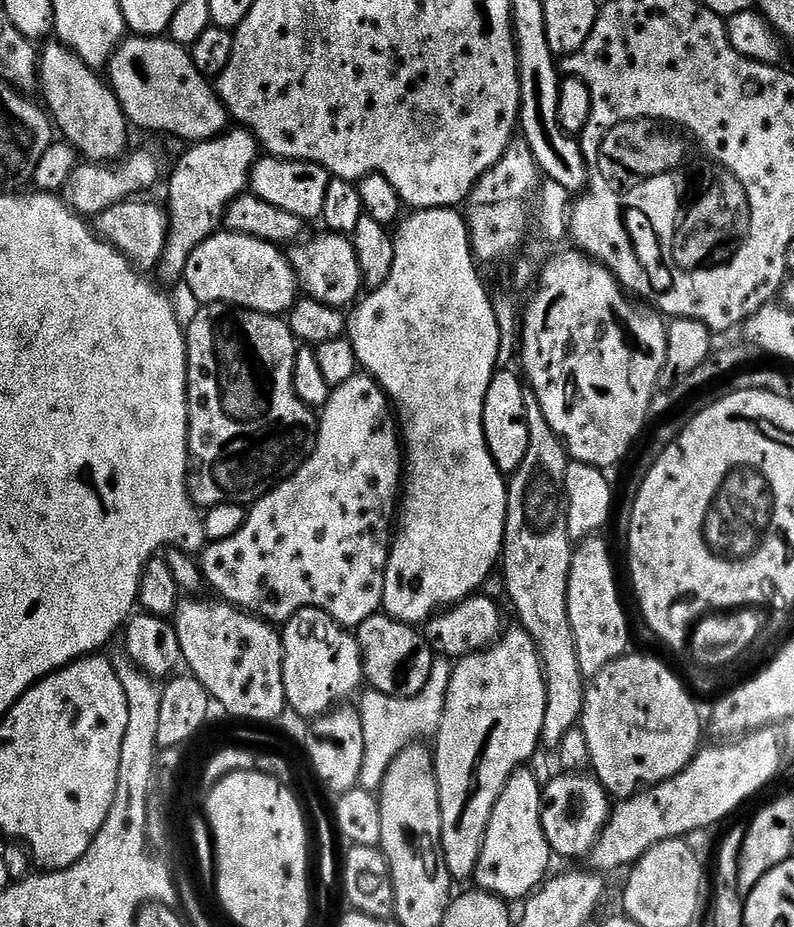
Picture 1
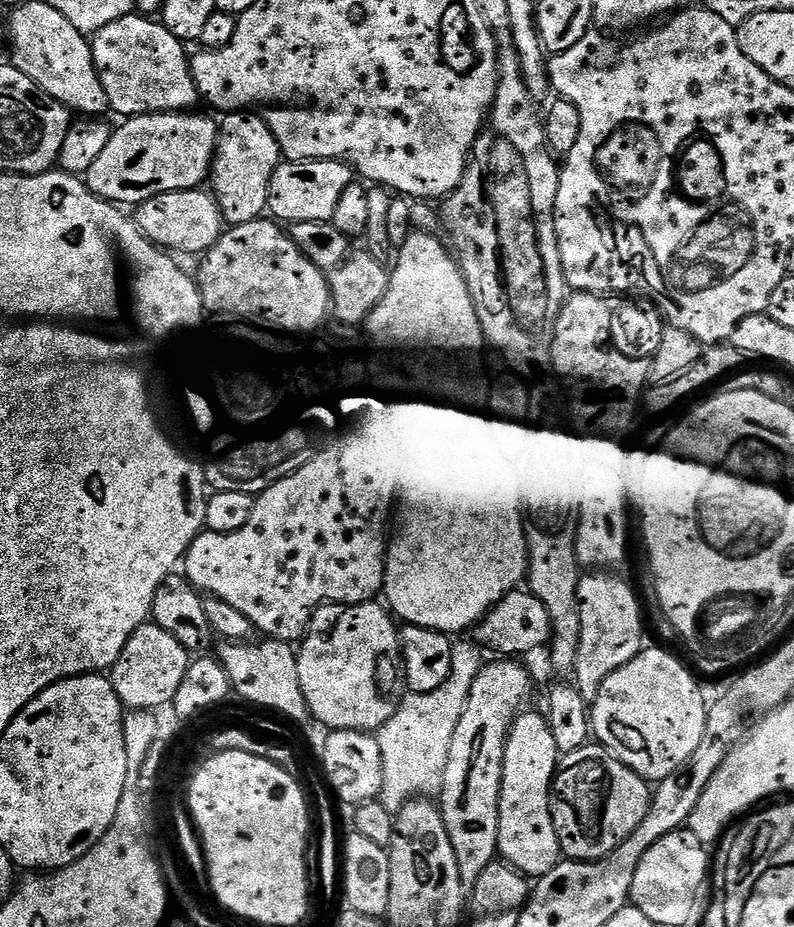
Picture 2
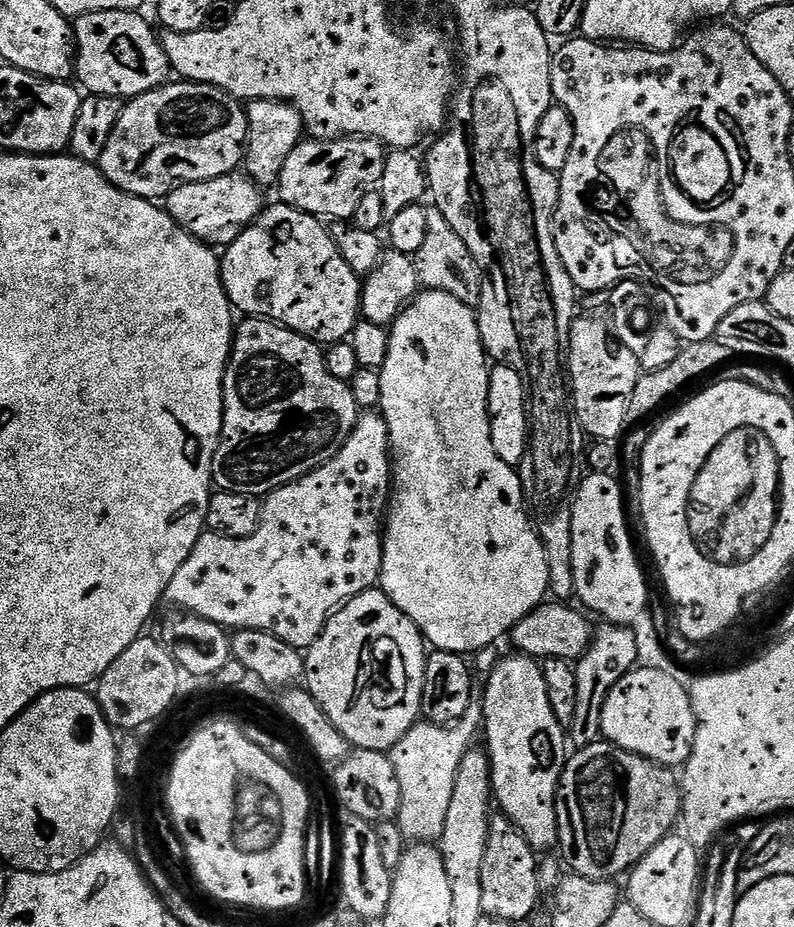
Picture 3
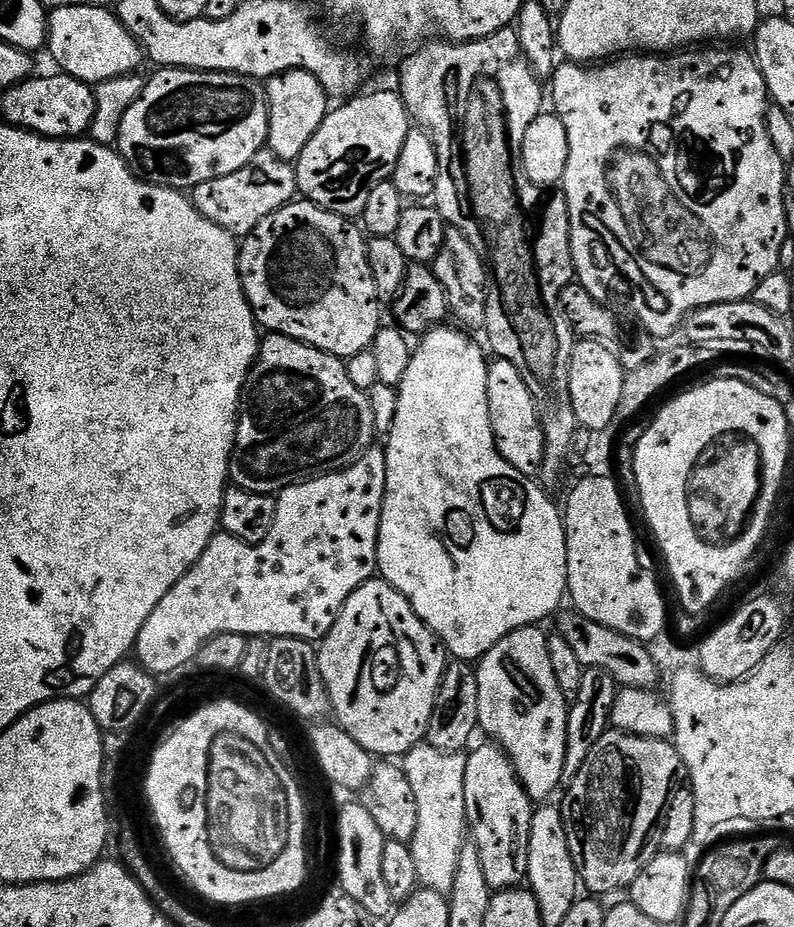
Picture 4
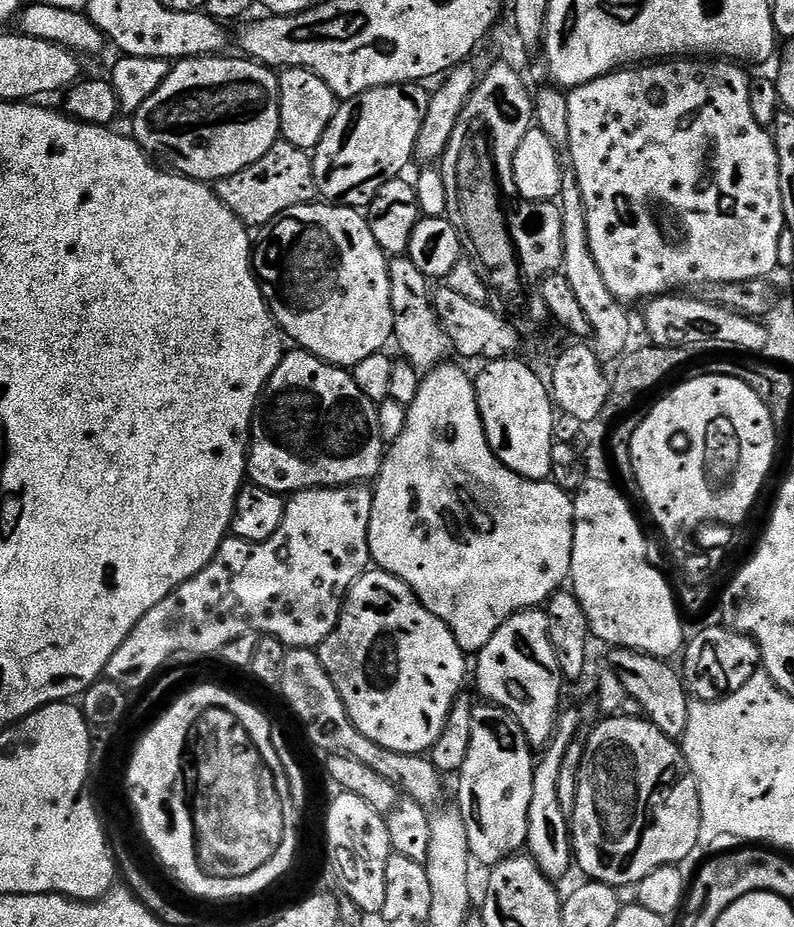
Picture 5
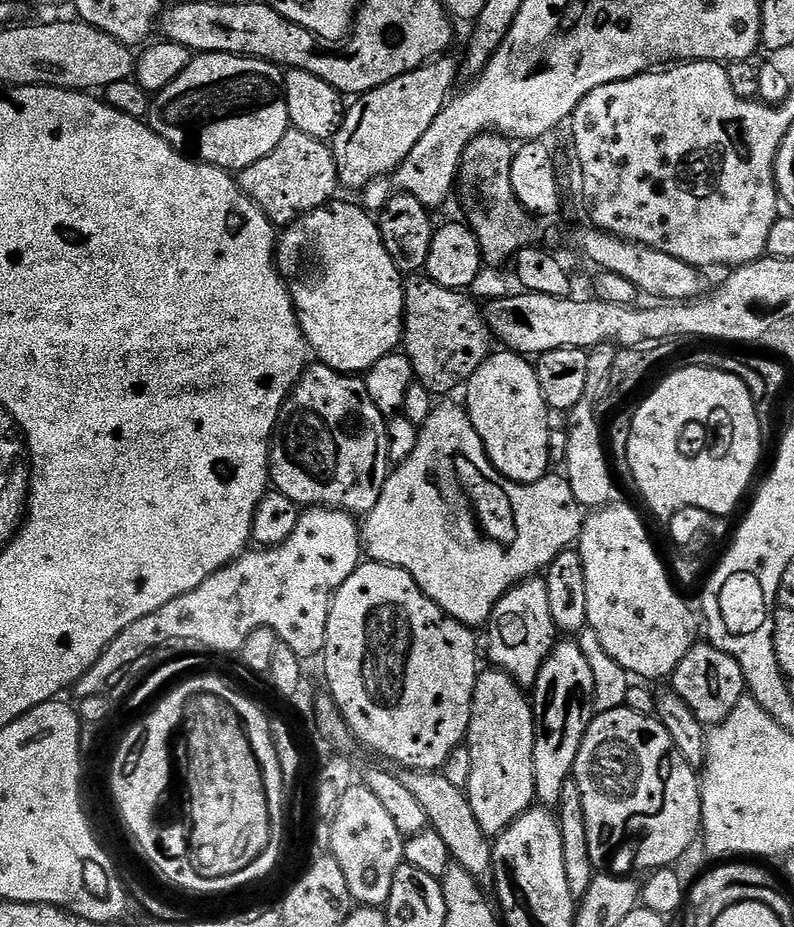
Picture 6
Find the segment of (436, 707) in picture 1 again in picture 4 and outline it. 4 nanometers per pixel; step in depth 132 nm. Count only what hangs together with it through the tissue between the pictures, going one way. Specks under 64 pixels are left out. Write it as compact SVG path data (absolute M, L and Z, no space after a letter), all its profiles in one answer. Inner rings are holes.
M427 742L415 744L402 757L402 767L418 806L418 824L410 841L418 878L423 887L443 894L452 891L458 858L466 847L466 837L469 835L466 818L467 761L464 752L446 754L442 750L434 750L434 746Z

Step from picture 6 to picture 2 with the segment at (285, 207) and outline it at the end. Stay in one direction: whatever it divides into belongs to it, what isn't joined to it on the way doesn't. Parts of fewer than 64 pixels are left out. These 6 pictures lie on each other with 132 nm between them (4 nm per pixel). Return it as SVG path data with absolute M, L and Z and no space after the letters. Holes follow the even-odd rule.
M203 187L186 190L170 190L142 202L135 209L136 225L159 248L173 253L185 252L188 256L199 257L208 252L226 231L226 221L215 196Z

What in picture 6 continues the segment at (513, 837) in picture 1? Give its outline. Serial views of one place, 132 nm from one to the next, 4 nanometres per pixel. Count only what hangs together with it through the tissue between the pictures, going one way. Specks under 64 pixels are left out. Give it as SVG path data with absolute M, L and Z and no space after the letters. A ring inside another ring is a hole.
M543 579L523 580L515 588L511 588L497 602L495 610L492 611L492 619L486 625L486 631L488 631L488 656L492 659L491 663L501 672L510 673L521 688L531 689L535 685L546 658L552 653L554 641L558 636L556 623L554 623L550 614L550 594L546 594Z

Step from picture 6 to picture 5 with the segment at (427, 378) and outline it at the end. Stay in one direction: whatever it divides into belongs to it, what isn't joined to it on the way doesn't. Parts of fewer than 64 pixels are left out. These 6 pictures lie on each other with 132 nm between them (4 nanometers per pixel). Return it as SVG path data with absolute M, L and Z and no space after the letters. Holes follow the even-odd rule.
M407 255L397 256L389 263L390 274L390 300L394 310L394 344L400 347L399 355L410 361L422 374L427 374L453 355L454 345L443 322L436 312L434 299L434 284L428 279Z

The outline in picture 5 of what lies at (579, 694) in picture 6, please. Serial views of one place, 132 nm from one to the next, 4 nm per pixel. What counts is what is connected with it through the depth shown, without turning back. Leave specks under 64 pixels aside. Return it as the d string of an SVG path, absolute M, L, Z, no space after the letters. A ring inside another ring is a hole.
M565 707L557 719L556 733L535 761L526 852L553 882L560 882L560 879L574 868L572 826L569 813L562 806L562 802L558 802L558 777L562 775L562 762L566 758L566 750L570 750L570 746L577 743L579 736L576 735L580 732L580 724L582 725L581 713L577 709L575 712L574 709Z

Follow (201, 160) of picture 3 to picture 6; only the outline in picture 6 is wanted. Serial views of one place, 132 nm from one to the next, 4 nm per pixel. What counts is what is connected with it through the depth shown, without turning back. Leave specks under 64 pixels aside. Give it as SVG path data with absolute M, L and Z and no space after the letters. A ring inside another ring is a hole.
M201 52L193 55L186 70L182 70L182 74L178 74L178 78L174 78L174 82L170 82L170 86L166 86L161 92L155 93L151 97L146 122L152 127L154 134L166 138L166 142L170 142L172 148L178 148L185 154L191 154L195 159L203 160L206 164L217 164L227 172L238 174L246 166L254 166L254 162L258 162L258 158L266 158L270 154L270 150L274 150L274 146L278 146L278 142L282 142L282 138L290 131L288 107L284 97L284 72L277 65L267 60L257 60L254 56L235 56L229 52Z

